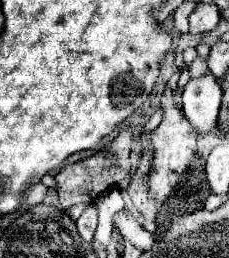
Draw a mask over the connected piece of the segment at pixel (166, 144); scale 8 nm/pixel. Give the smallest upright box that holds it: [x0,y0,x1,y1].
[149,88,197,202]

